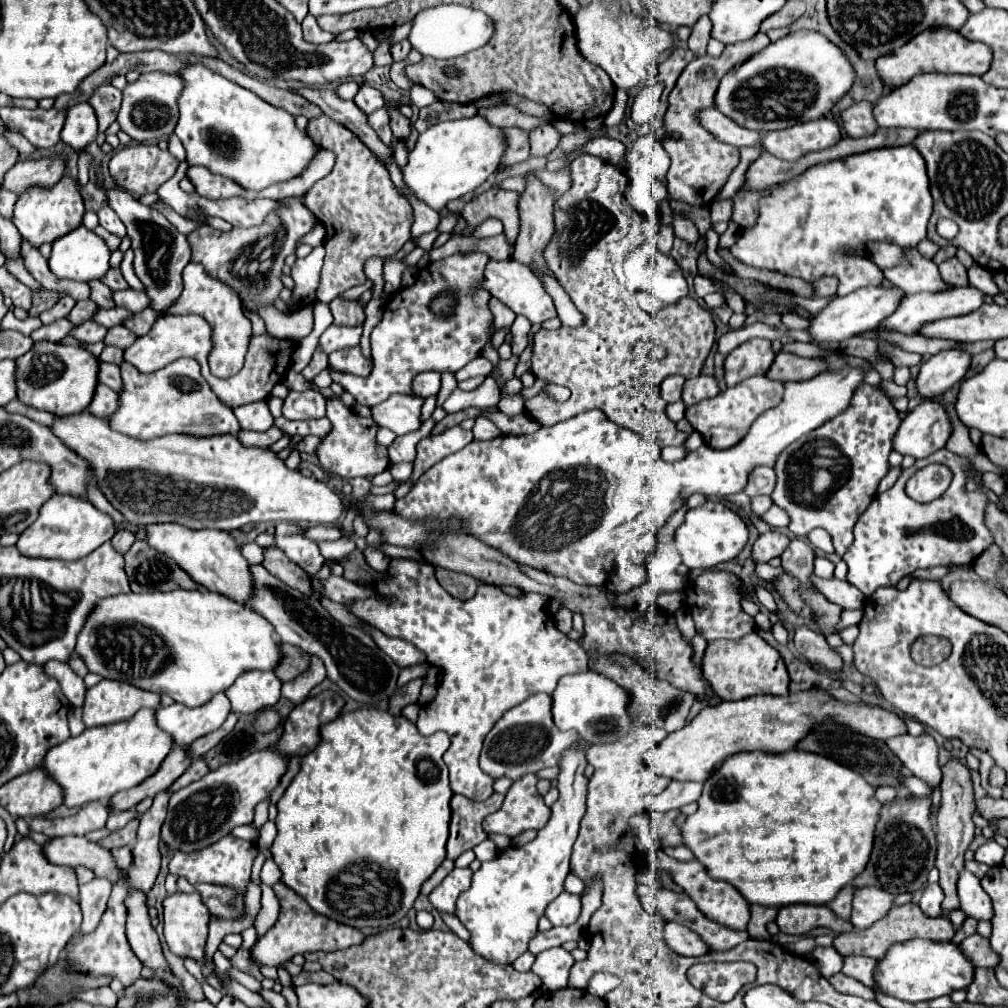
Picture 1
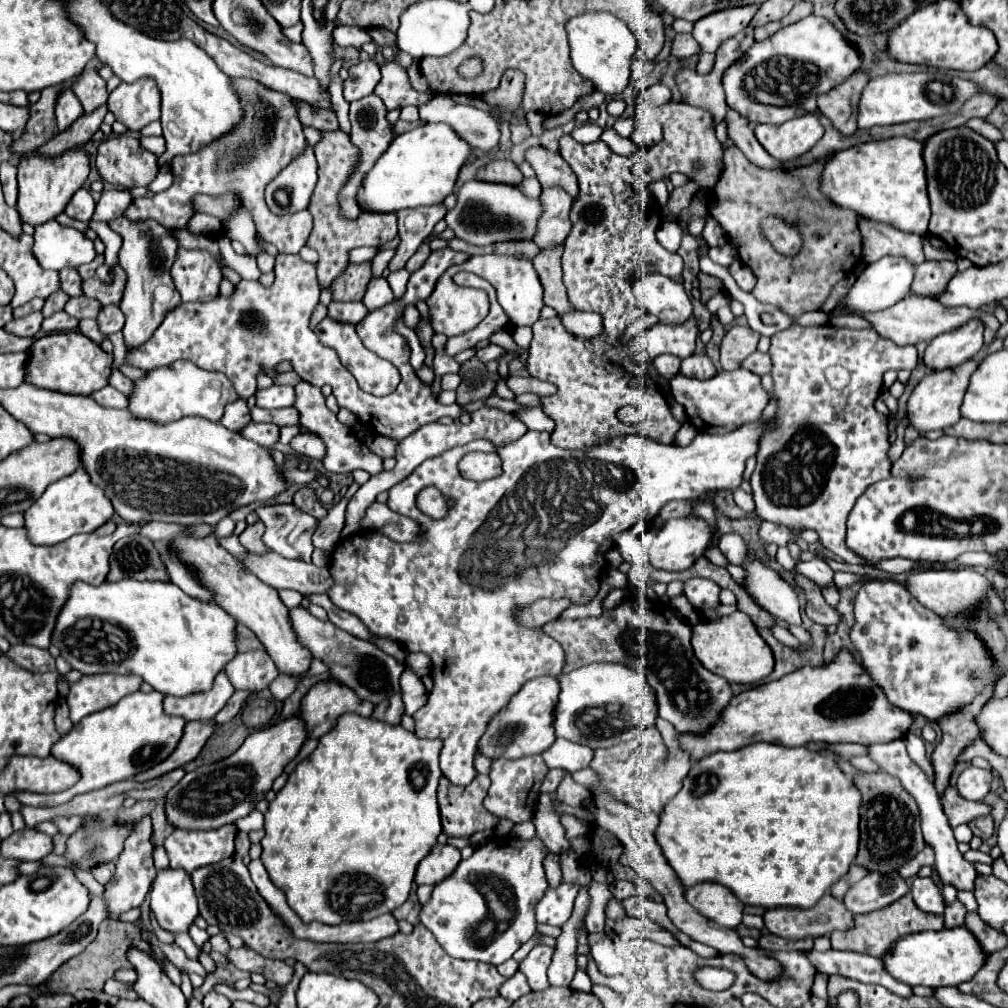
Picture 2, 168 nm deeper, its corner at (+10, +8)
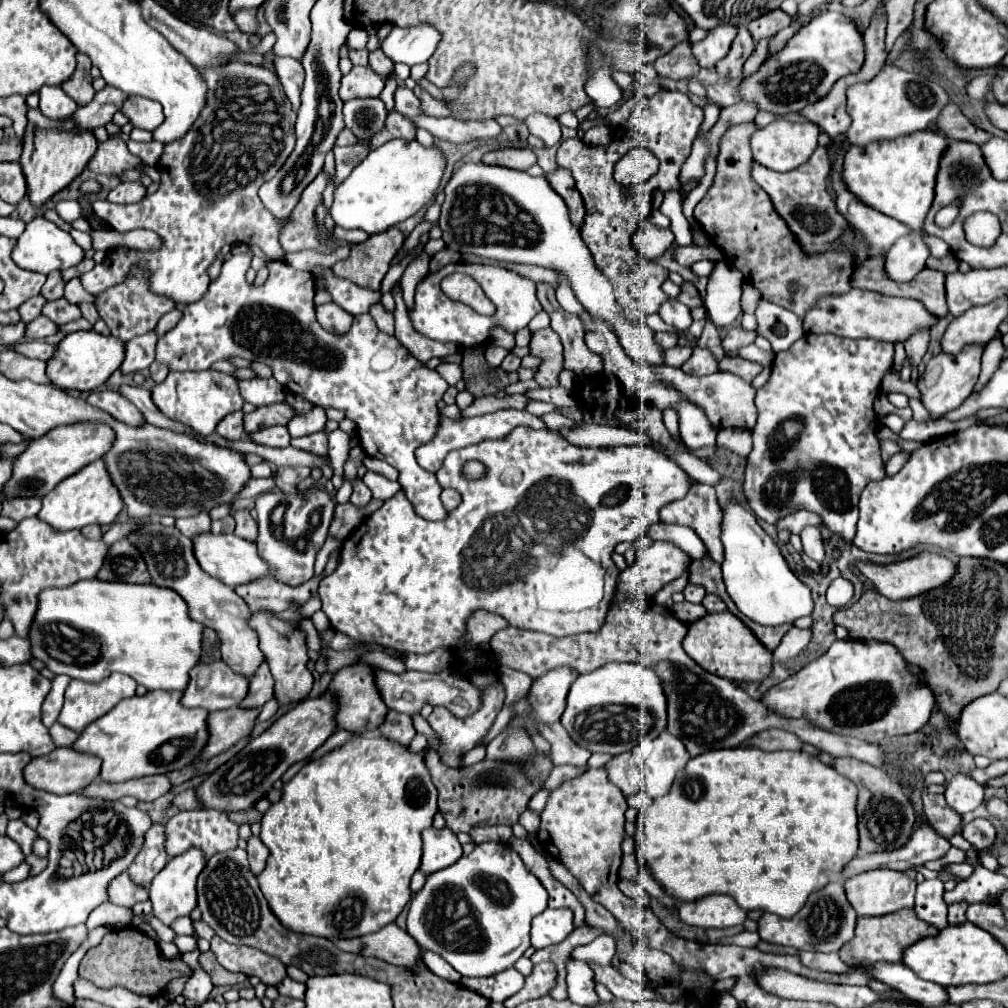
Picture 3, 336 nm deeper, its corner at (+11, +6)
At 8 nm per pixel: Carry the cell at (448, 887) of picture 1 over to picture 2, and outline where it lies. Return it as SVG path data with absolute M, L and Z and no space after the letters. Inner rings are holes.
M435 844L431 848L429 856L425 856L425 860L421 860L417 874L415 874L415 882L435 886L437 882L445 880L445 876L449 876L457 868L459 860L461 860L461 854L455 846Z

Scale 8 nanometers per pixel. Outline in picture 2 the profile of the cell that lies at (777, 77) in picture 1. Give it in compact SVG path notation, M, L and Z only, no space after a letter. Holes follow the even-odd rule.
M807 16L787 28L781 28L771 38L763 42L755 42L749 48L747 58L727 68L727 72L723 74L723 88L729 108L737 110L747 120L763 122L763 124L781 124L785 120L803 116L807 112L817 114L817 96L841 84L851 72L859 70L859 66L861 66L859 50L851 46L829 20L821 16Z

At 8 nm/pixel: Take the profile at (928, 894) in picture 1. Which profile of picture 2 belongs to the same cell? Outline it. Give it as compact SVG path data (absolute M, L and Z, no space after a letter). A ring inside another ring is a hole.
M915 878L911 884L911 896L919 910L927 914L943 914L945 900L941 896L941 888L933 882L933 878Z

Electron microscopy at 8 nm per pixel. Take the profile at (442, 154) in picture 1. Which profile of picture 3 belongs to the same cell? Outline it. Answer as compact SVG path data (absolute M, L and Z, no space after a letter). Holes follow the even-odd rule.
M390 140L372 150L334 192L332 220L342 228L362 228L370 236L410 218L436 194L446 172L446 156L440 146L422 146L418 140Z

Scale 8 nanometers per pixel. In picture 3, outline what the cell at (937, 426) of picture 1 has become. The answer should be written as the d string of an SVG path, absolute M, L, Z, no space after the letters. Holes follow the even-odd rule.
M968 346L958 356L948 356L940 352L926 364L926 370L918 378L916 386L920 390L920 402L930 412L932 420L940 420L944 414L956 410L964 402L964 398L972 394L980 374L980 354L982 354L982 346Z

